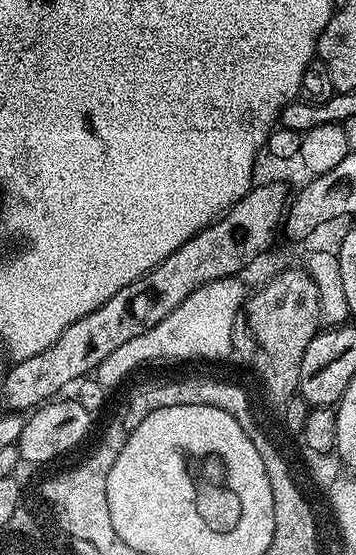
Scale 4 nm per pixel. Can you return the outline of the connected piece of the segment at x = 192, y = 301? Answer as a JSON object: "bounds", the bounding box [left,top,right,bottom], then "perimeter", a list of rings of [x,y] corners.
{"bounds":[93,276,249,391],"perimeter":[[[238,276],[222,277],[192,291],[173,312],[161,319],[161,323],[157,323],[157,327],[145,331],[145,335],[137,335],[137,339],[129,339],[125,347],[117,347],[113,355],[106,357],[93,374],[95,380],[111,391],[114,385],[122,383],[126,373],[133,372],[146,361],[163,361],[166,357],[204,357],[207,361],[219,361],[227,356],[230,358],[233,353],[231,328],[240,307],[249,296],[239,280]]]}

